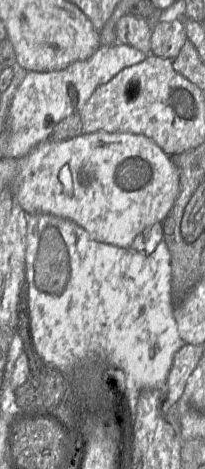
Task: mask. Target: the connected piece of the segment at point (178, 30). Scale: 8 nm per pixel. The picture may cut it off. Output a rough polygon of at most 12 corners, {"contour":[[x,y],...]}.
{"contour":[[179,20],[152,25],[151,54],[174,60],[187,40]]}

